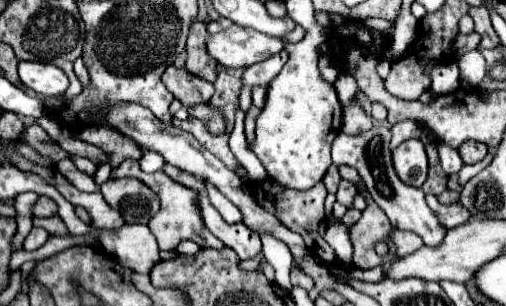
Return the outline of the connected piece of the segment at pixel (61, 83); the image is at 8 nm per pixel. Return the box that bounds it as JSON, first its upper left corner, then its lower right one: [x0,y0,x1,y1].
[18,61,68,97]

